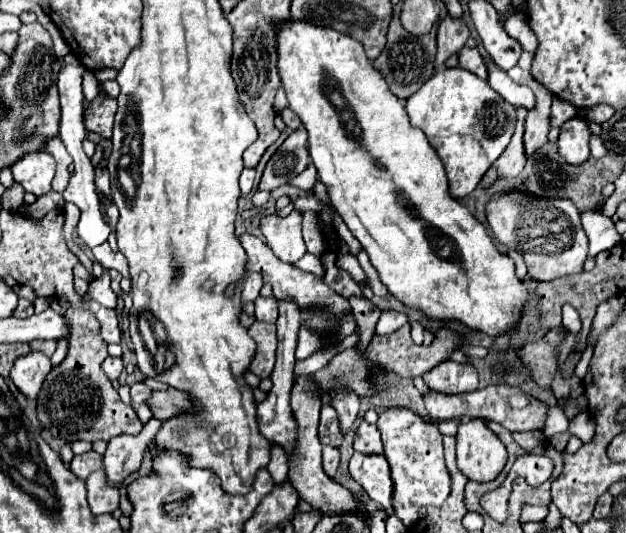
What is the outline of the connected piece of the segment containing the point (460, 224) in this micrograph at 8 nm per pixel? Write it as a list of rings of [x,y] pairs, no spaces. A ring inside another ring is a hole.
[[[290,17],[276,25],[276,45],[278,45],[276,47],[278,49],[278,75],[280,75],[282,87],[286,91],[286,97],[288,97],[288,107],[302,119],[302,123],[308,131],[308,151],[310,151],[312,163],[318,169],[318,177],[326,185],[334,209],[344,219],[344,223],[348,225],[352,235],[360,241],[364,251],[368,253],[370,263],[378,271],[380,281],[386,285],[388,293],[394,295],[398,301],[402,301],[406,307],[422,311],[422,315],[426,319],[432,319],[432,321],[458,321],[466,329],[480,331],[480,333],[486,333],[490,337],[498,337],[498,335],[504,335],[504,333],[516,329],[516,325],[524,317],[524,305],[528,301],[528,295],[530,295],[526,281],[516,275],[514,261],[508,255],[498,251],[492,237],[488,237],[484,225],[448,193],[448,179],[446,179],[444,165],[442,165],[440,157],[436,155],[436,151],[432,151],[426,135],[420,129],[410,127],[404,103],[390,93],[384,77],[374,69],[372,61],[366,57],[364,45],[358,43],[356,39],[352,39],[350,35],[338,33],[334,29],[328,29],[328,27],[316,27],[314,23],[308,23],[308,21],[292,21]]]

